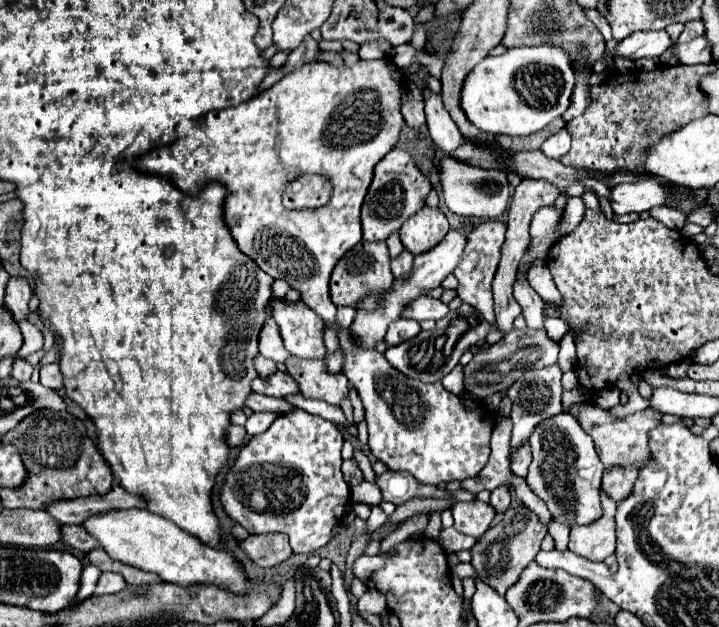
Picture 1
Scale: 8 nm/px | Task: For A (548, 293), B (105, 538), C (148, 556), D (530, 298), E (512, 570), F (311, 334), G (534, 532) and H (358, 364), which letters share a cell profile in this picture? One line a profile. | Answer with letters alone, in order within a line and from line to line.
A
B C
D
E G
F
H

